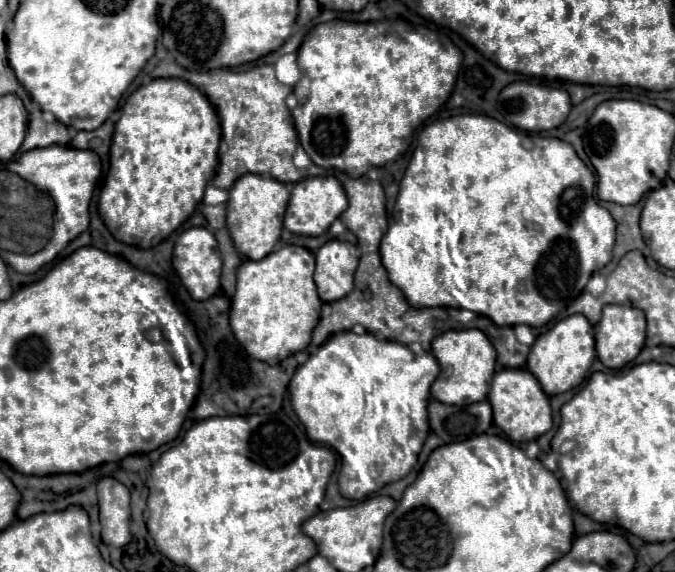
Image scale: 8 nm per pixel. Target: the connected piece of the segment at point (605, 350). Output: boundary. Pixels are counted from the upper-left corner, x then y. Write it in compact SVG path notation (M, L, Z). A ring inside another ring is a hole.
M611 304L603 308L603 318L595 326L595 342L597 342L597 356L607 368L623 368L631 360L637 358L645 344L645 314L643 310L631 304Z

